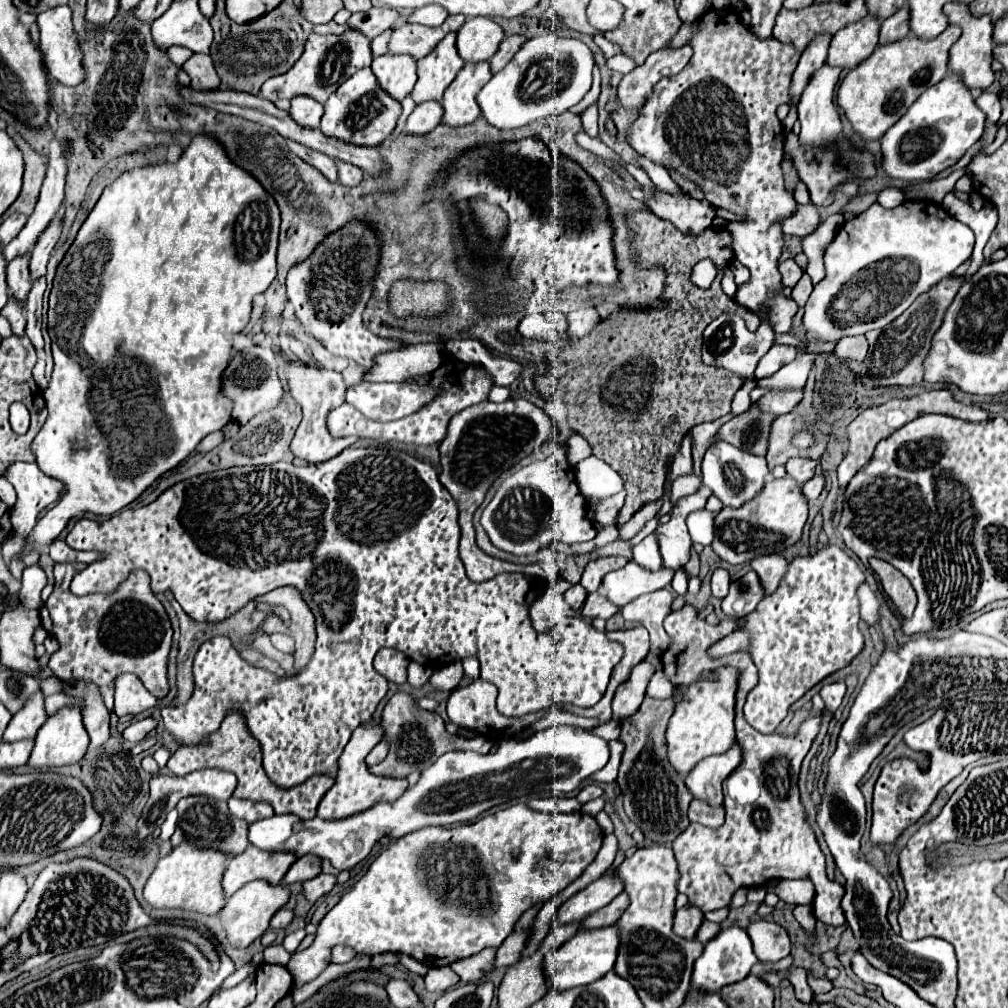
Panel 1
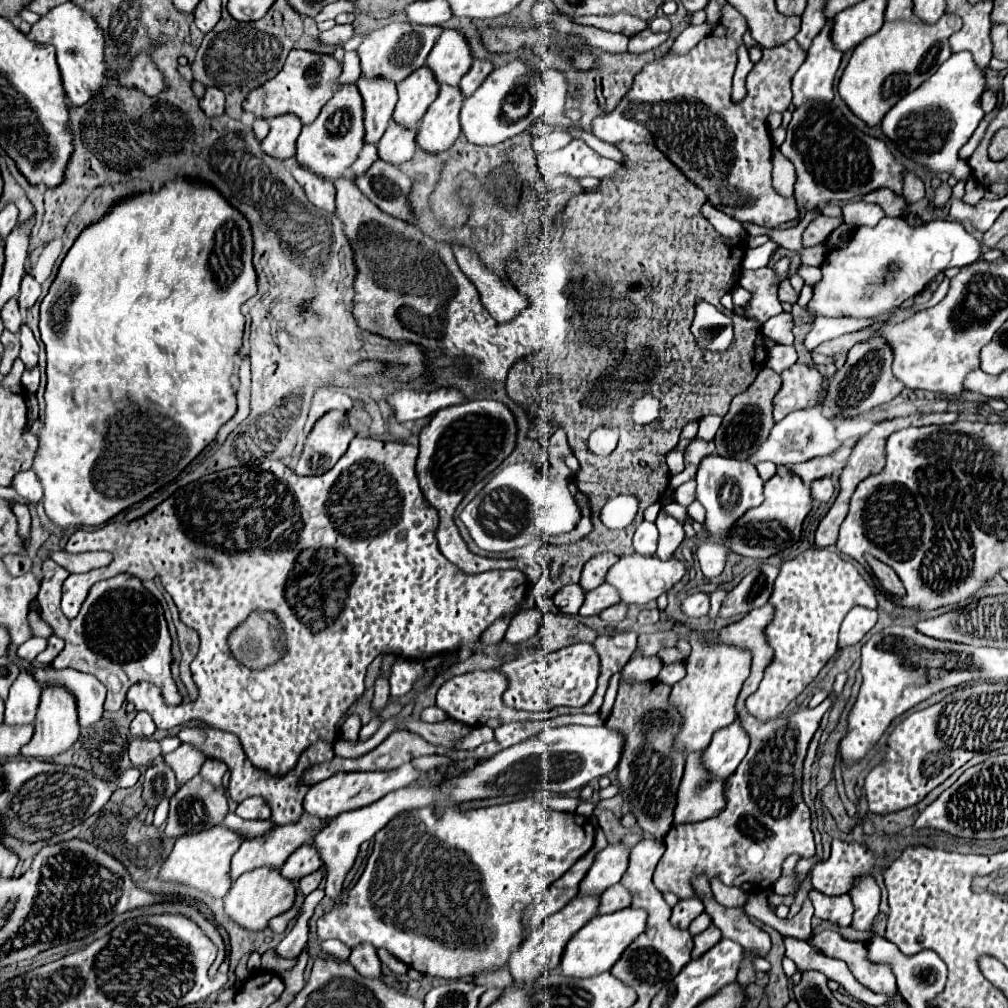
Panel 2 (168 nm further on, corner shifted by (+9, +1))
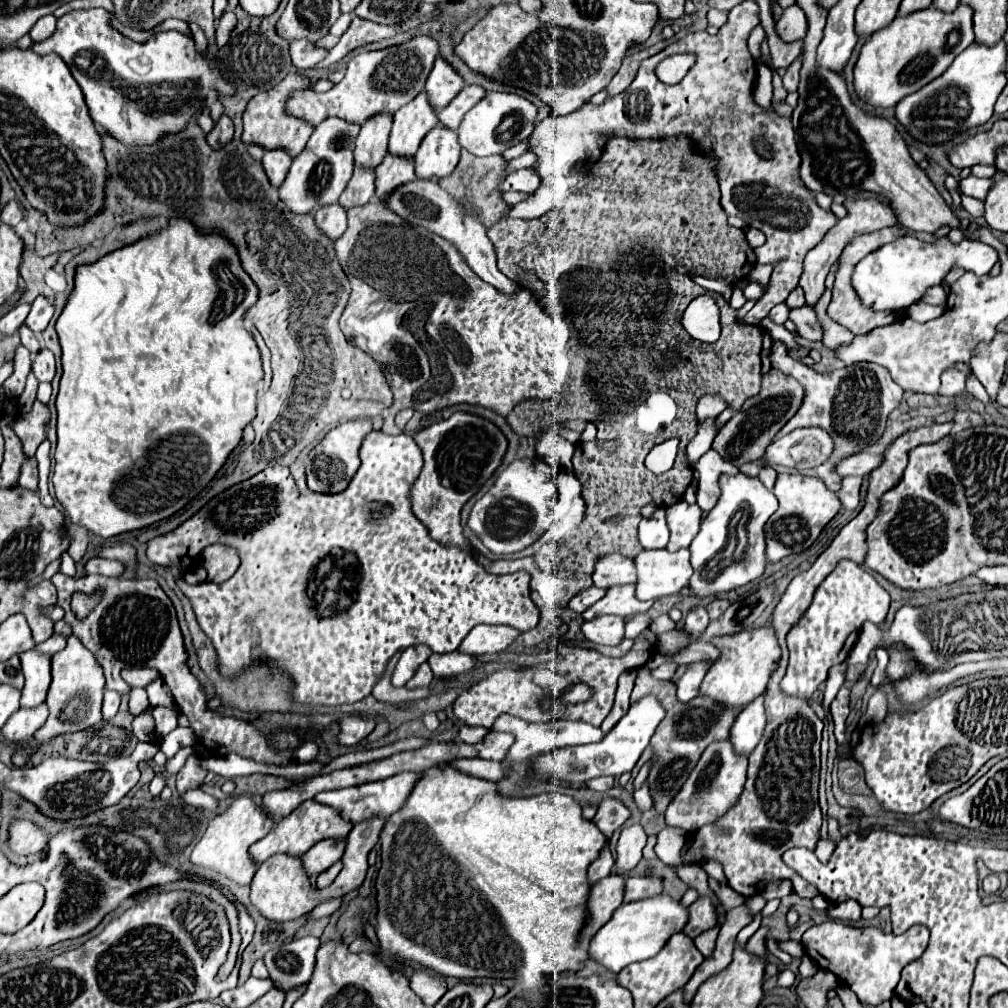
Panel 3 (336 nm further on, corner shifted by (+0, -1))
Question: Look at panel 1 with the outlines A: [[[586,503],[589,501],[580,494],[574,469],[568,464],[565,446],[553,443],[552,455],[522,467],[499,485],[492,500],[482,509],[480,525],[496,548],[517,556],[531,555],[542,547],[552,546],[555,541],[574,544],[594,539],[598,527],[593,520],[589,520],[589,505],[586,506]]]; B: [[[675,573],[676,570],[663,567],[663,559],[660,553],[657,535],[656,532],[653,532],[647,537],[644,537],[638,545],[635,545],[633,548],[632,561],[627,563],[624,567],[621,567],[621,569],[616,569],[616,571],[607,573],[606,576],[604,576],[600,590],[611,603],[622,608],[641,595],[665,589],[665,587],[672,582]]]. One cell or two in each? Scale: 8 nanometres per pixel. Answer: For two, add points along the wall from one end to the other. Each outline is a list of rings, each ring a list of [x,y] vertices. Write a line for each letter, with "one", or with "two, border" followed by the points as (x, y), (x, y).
A: one
B: two, border (633, 559), (644, 568), (650, 570), (662, 567)

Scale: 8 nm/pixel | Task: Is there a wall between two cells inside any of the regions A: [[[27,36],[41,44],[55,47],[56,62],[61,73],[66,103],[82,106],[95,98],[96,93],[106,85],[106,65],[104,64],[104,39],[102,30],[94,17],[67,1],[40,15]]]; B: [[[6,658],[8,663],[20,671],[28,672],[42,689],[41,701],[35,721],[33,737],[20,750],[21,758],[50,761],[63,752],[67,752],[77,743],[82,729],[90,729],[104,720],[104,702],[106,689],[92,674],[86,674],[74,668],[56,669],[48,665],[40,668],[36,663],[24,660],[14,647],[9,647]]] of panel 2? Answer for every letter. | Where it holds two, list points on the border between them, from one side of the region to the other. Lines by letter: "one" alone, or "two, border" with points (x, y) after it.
A: one
B: two, border (41, 688), (55, 684), (64, 687), (68, 691), (75, 702), (75, 714), (81, 729)

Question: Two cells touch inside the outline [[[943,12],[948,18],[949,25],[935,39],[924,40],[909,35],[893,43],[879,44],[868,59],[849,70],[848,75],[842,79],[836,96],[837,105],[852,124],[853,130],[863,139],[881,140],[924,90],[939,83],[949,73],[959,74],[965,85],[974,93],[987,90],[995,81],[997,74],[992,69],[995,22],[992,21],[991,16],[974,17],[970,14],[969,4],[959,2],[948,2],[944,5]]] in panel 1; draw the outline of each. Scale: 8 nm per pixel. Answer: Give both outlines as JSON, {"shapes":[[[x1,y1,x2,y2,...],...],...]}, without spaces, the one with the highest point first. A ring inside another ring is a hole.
{"shapes":[[[948,2,944,5,943,12,947,16,949,24,958,25,962,29,961,37,950,48,948,72,959,74,965,85,974,93,987,90,997,75,992,69,995,22,992,21,991,16,972,16,969,4,965,3]],[[949,24,945,31,935,39,920,39,915,35,909,35,893,43,877,45,874,52,860,65,849,70,840,83,836,102,847,120,852,124,853,130,865,140,881,140,883,135,897,123,910,105,920,97,921,93,932,85,936,85,948,72,949,52,954,42,961,37,962,29,958,25]]]}

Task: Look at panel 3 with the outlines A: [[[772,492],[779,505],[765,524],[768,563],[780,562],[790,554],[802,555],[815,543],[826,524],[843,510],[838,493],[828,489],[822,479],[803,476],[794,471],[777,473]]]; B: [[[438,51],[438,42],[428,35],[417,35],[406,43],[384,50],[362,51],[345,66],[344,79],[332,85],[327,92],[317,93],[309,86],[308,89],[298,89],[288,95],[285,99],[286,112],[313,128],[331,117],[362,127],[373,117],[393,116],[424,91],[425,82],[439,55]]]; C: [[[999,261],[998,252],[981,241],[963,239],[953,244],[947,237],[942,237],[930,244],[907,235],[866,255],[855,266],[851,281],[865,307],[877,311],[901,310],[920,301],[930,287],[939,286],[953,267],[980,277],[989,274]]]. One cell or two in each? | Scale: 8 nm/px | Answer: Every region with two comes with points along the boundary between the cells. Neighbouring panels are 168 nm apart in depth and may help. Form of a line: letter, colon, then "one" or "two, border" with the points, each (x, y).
A: one
B: one
C: one

